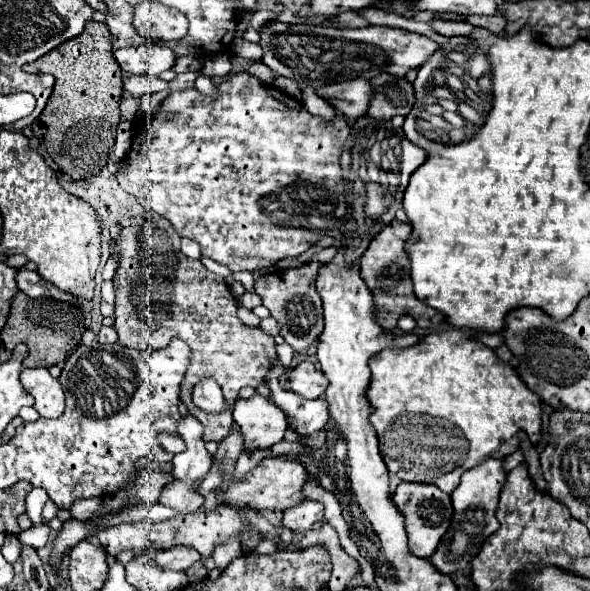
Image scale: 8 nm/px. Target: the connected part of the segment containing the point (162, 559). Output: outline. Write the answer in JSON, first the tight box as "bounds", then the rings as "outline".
{"bounds":[156,547,200,571],"outline":[[[170,547],[156,551],[156,565],[170,571],[186,571],[194,561],[200,559],[200,553],[192,547]]]}

